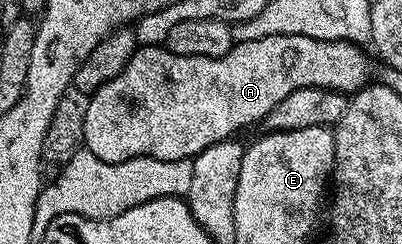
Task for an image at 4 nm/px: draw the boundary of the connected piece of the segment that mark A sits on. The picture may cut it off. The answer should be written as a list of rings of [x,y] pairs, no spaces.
[[[275,35],[274,37],[258,37],[254,41],[233,42],[230,53],[226,53],[222,57],[182,57],[178,53],[169,51],[167,46],[164,45],[158,47],[137,46],[126,65],[126,69],[122,69],[122,73],[118,73],[118,77],[106,81],[106,85],[102,85],[97,91],[87,96],[84,103],[84,147],[90,153],[94,153],[94,157],[111,163],[121,163],[147,155],[162,161],[193,160],[202,153],[202,149],[210,149],[210,145],[214,145],[218,141],[233,138],[237,134],[235,131],[240,131],[243,127],[258,122],[259,119],[260,122],[267,120],[270,109],[274,109],[274,105],[278,105],[278,101],[290,97],[290,93],[294,93],[294,89],[325,87],[331,91],[355,93],[369,86],[371,79],[368,78],[372,75],[372,63],[368,60],[368,55],[364,50],[363,46],[348,43],[345,39],[315,39],[301,35]]]

